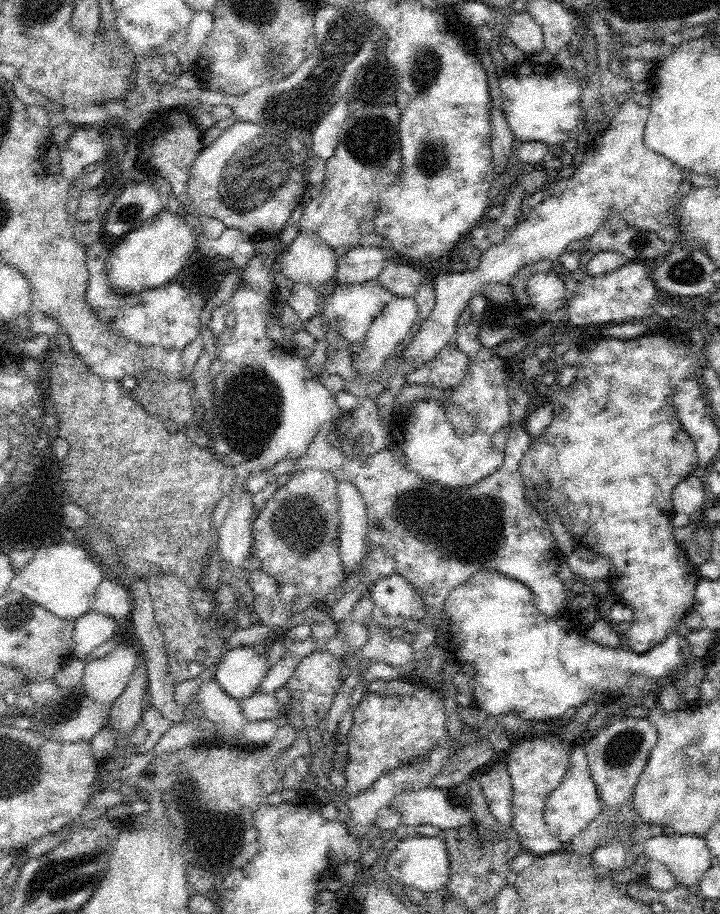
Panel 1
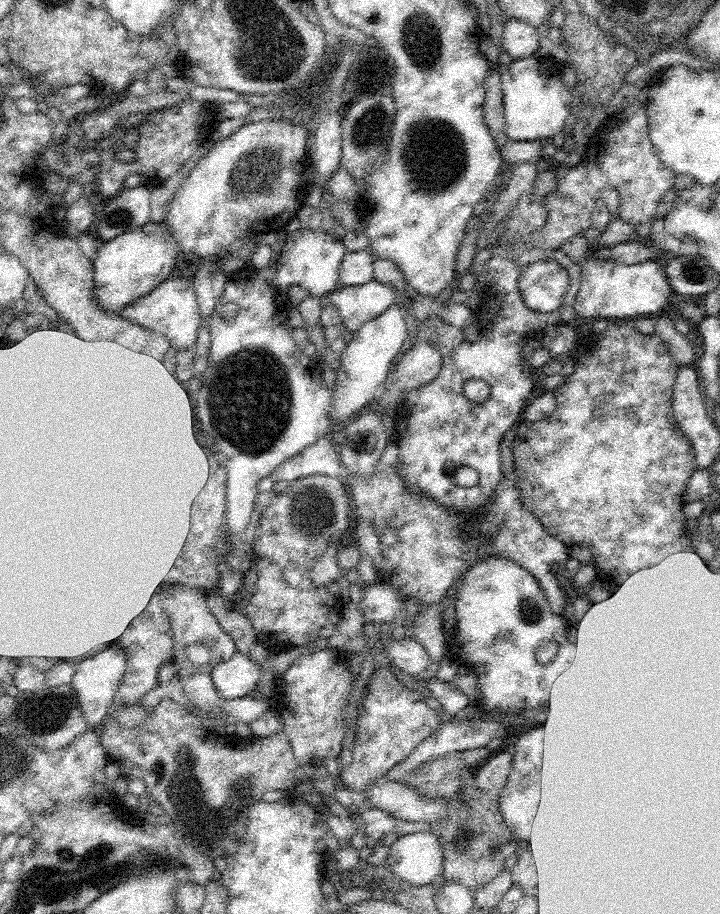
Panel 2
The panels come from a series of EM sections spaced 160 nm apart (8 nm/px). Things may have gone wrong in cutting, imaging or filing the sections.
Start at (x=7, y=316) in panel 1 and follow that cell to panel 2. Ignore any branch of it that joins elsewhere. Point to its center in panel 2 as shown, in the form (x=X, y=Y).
(x=6, y=279)

